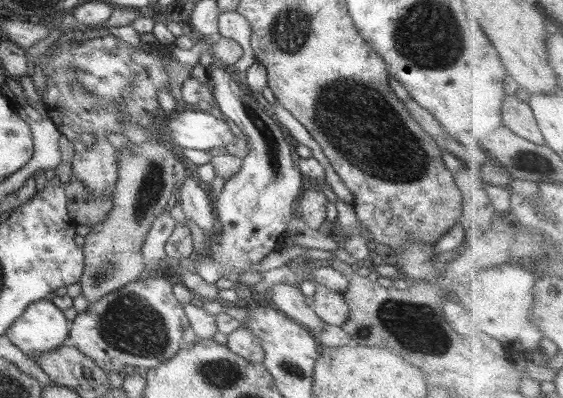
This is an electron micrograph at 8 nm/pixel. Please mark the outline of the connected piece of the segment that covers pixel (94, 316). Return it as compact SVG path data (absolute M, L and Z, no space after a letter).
M146 274L142 279L139 279L134 282L129 282L127 285L123 285L123 287L119 287L119 289L113 291L113 293L109 293L109 295L105 295L101 300L97 302L89 304L87 310L81 314L78 314L77 317L70 322L69 327L69 337L67 340L67 344L77 348L77 350L83 352L87 357L93 360L93 363L97 364L97 366L101 367L105 371L111 371L111 373L121 373L123 374L129 368L134 367L145 367L149 369L155 369L157 365L161 365L161 363L165 363L167 359L171 359L179 349L183 346L183 329L190 325L189 318L184 311L184 305L179 303L177 299L173 296L173 285L175 281L170 277L167 278L151 278L148 274Z

